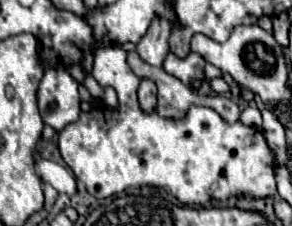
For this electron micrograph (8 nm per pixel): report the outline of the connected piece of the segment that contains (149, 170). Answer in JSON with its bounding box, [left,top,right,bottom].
[58,47,276,205]

